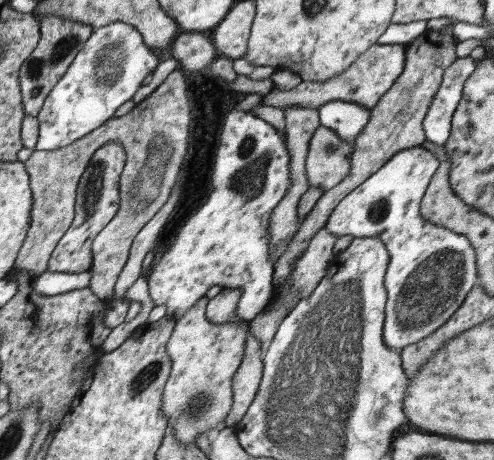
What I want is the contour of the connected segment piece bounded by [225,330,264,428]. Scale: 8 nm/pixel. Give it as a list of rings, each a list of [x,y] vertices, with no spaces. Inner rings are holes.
[[[250,330],[246,332],[246,344],[244,359],[233,376],[232,408],[225,421],[225,425],[232,428],[235,428],[244,418],[260,388],[263,377],[264,349],[260,340],[254,338]]]

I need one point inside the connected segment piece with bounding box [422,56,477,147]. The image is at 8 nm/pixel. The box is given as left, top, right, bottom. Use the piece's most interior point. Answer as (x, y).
(437, 124)

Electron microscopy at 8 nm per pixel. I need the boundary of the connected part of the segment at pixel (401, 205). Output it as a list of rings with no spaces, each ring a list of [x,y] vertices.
[[[421,145],[397,152],[368,180],[347,194],[326,221],[325,229],[330,234],[339,237],[376,237],[386,246],[390,262],[384,280],[387,304],[383,339],[386,346],[397,352],[428,337],[443,326],[464,303],[470,290],[478,284],[477,260],[469,238],[430,223],[420,215],[421,200],[439,164],[439,158]]]

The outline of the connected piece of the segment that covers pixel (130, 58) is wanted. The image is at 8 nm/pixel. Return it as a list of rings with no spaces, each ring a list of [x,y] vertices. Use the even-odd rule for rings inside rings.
[[[116,21],[108,26],[94,29],[66,72],[60,77],[60,81],[48,93],[38,113],[39,139],[35,150],[52,151],[64,148],[104,125],[114,116],[119,106],[132,99],[142,86],[144,78],[148,74],[153,74],[158,64],[158,56],[152,52],[150,46],[144,44],[142,33],[135,26]]]

